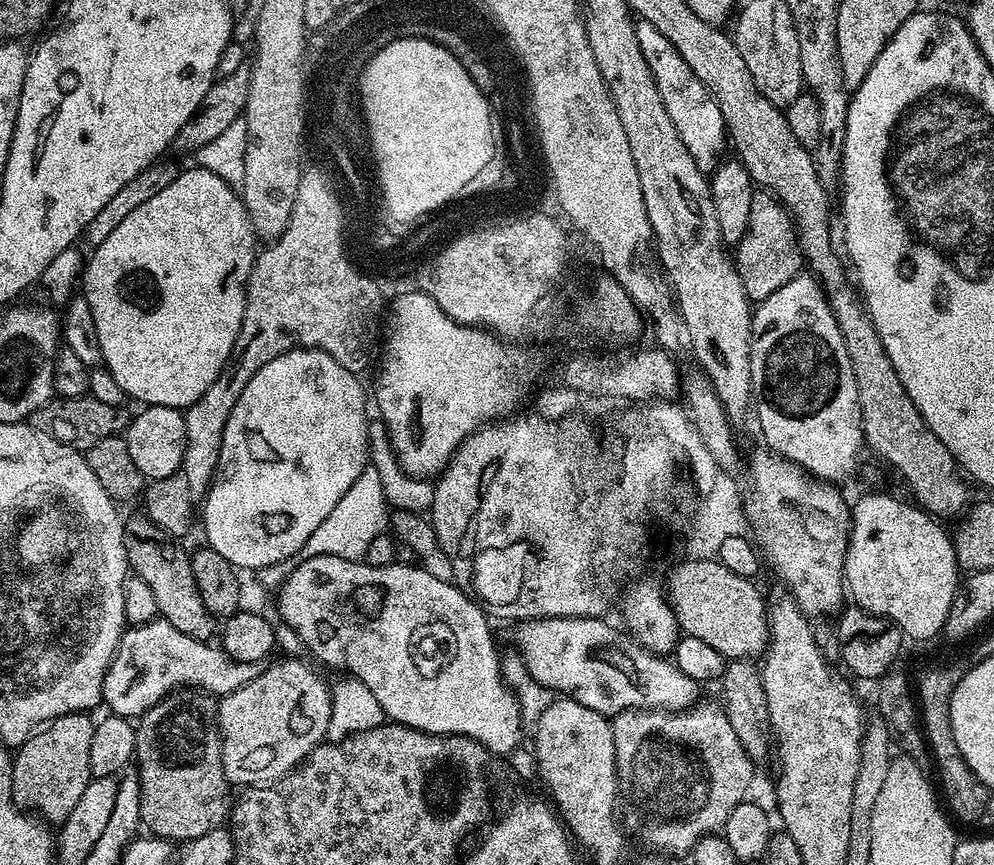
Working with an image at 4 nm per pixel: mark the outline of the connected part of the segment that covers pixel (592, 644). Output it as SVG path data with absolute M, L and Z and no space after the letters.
M551 616L550 618L542 618L541 620L526 620L519 625L520 628L516 632L516 644L518 655L523 660L523 667L526 669L527 675L531 677L535 683L542 688L551 689L553 693L559 694L561 697L578 702L582 706L590 706L590 710L594 710L598 714L609 718L617 716L619 712L630 712L633 710L659 710L662 712L682 712L685 708L691 708L701 699L701 685L694 678L690 678L686 674L682 674L682 670L678 670L678 666L663 655L649 652L642 644L635 639L627 640L624 636L619 636L610 625L607 619L597 618L595 616Z

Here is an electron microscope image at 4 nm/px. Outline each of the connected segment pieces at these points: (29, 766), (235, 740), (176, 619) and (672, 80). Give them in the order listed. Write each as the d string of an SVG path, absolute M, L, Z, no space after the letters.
M71 712L50 720L19 745L12 756L13 800L49 825L63 825L94 778L90 770L90 742L96 720L90 717L88 712Z
M300 660L269 663L268 668L262 674L258 674L258 678L254 678L254 682L246 682L242 690L234 690L229 696L219 697L216 723L220 730L224 777L229 785L263 786L291 772L325 739L327 723L331 718L331 702L329 681L324 681L310 665L303 664Z
M139 514L126 524L127 539L124 541L126 550L128 551L129 569L138 578L142 578L142 582L146 582L146 586L150 586L150 591L154 593L154 599L158 601L159 619L170 622L170 626L174 626L174 630L182 630L182 634L190 634L190 638L211 641L213 638L212 631L217 631L217 621L212 616L210 610L206 610L203 605L202 595L195 582L195 575L192 573L192 561L189 553L184 553L179 548L179 543L164 542L168 544L159 544L156 540L151 540L154 535L152 521L147 515Z
M642 19L635 21L638 46L642 50L642 58L646 58L646 66L650 66L650 74L654 74L654 82L658 86L658 94L662 94L662 106L666 106L666 114L670 114L670 122L674 122L674 130L678 130L678 138L682 138L682 146L690 150L690 158L698 162L698 170L706 174L716 171L716 167L725 159L724 147L729 147L728 127L722 118L722 110L718 110L718 102L698 82L694 70L682 62L682 54L670 46L670 42L650 22Z

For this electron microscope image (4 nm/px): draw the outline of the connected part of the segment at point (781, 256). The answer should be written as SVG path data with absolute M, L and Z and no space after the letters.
M756 194L750 206L748 229L734 248L736 273L746 290L749 301L759 302L770 298L774 290L786 286L802 268L802 253L796 242L796 226L792 215L771 194Z

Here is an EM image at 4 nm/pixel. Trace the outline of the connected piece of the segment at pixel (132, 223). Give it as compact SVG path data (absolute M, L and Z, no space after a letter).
M193 166L185 172L181 171L168 186L159 190L154 198L147 199L142 206L127 214L101 245L91 249L82 273L82 294L86 302L90 302L90 310L94 310L94 330L98 334L98 344L102 346L103 367L112 375L114 382L122 386L127 397L132 399L133 396L134 399L141 400L141 405L144 406L157 404L186 410L194 401L202 398L206 390L210 390L214 378L218 378L218 374L228 364L230 354L234 350L234 342L238 338L238 330L242 326L248 279L258 255L256 244L258 245L258 237L252 228L239 191L222 178L218 178L218 174L210 174L210 170Z

